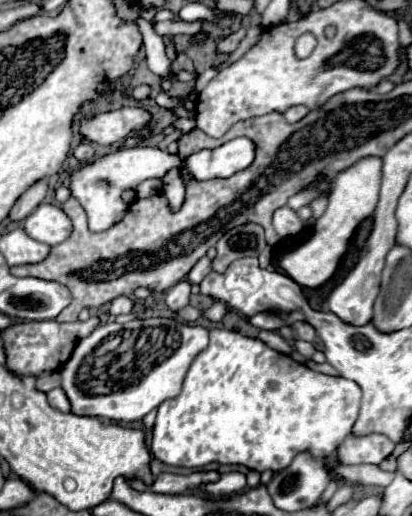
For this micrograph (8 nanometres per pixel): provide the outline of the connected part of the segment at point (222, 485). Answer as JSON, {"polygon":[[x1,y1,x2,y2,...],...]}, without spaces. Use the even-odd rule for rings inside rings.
{"polygon":[[229,472,229,474,223,474,217,482,205,484,199,490,207,492,207,494,213,494,215,498,221,498,221,496,227,496,227,494,233,494,233,492,241,492,245,486,247,486,245,474]]}

